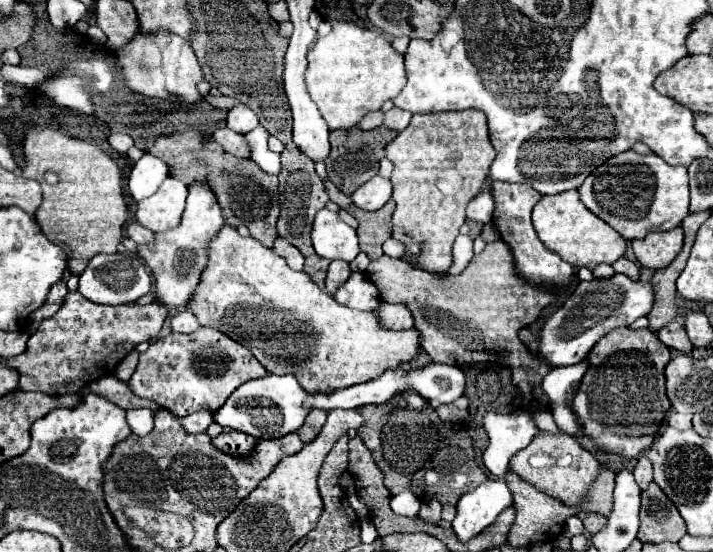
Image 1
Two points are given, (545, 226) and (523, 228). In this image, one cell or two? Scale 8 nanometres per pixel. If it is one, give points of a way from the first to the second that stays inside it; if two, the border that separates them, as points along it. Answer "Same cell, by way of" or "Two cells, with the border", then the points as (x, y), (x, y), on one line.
Two cells, with the border (542, 196), (542, 199), (535, 205), (532, 212), (532, 222), (535, 231), (547, 249), (558, 253), (567, 263), (573, 265), (575, 270)

